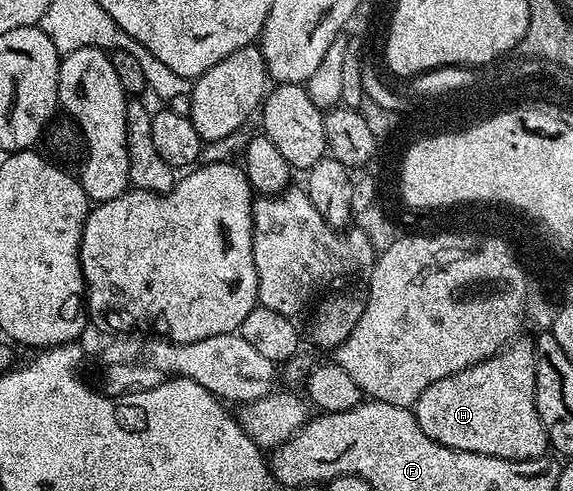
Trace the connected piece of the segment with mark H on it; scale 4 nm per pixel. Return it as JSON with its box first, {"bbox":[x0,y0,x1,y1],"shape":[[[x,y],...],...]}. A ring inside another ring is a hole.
{"bbox":[412,338,547,459],"shape":[[[529,338],[521,339],[475,367],[452,373],[424,389],[412,410],[432,441],[501,459],[540,459],[547,454],[546,431],[534,400],[534,344]]]}

